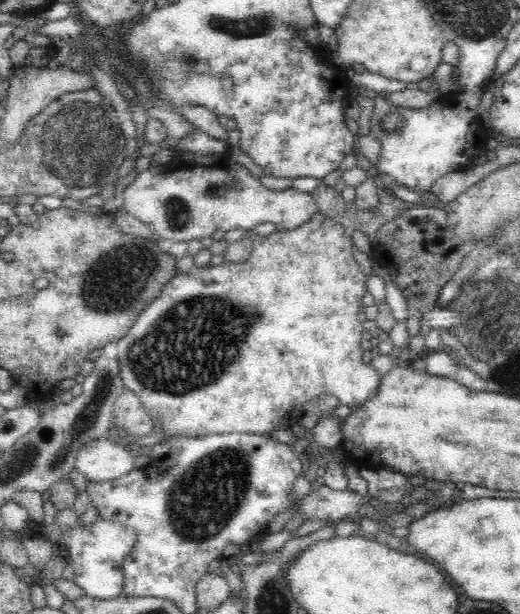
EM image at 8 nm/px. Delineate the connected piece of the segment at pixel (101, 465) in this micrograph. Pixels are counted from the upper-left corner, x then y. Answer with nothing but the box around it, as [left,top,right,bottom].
[74,436,135,482]

